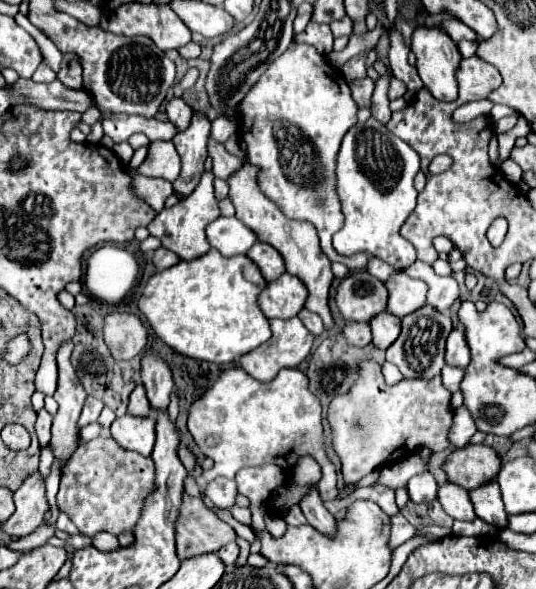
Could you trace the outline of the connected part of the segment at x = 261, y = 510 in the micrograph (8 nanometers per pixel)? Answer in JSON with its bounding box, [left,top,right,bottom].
[235,465,285,531]

